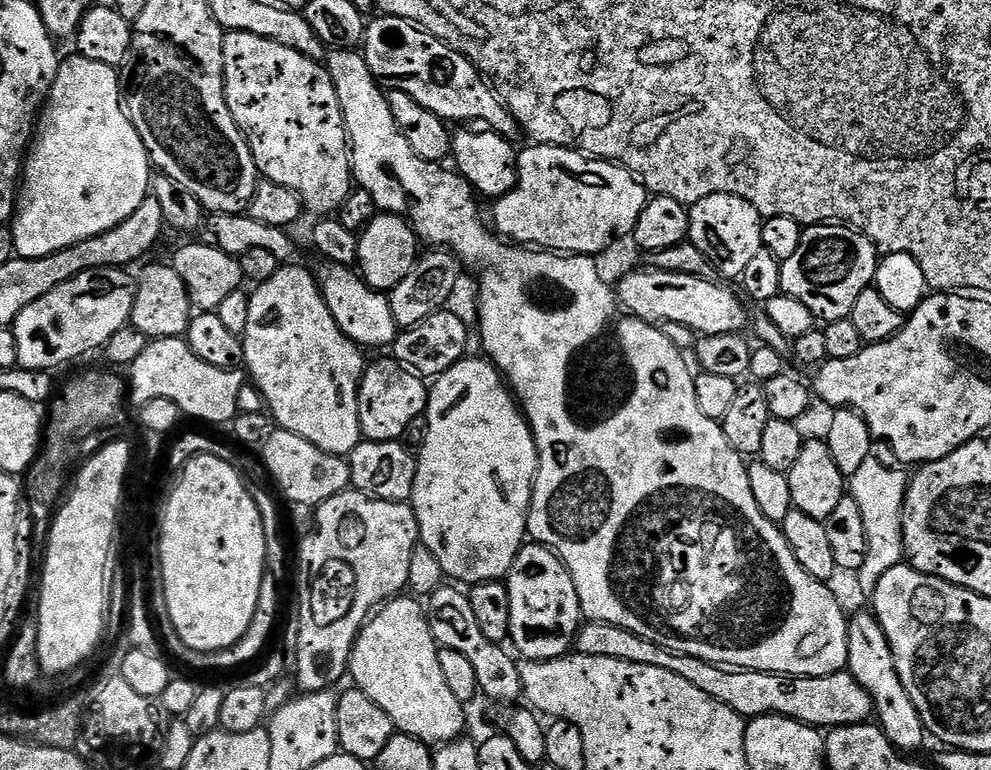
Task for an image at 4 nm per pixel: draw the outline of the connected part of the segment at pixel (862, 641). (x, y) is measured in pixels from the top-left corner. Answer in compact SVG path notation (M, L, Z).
M865 610L848 620L848 662L846 668L870 694L875 719L882 725L889 742L901 753L916 754L912 752L918 751L923 746L924 740L926 741L924 723L914 702L910 702L910 694L906 694L906 686L902 686L902 682L898 678L890 642L871 611Z

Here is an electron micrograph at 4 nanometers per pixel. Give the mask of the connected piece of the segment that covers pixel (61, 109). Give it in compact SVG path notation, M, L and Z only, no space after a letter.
M72 54L61 63L54 78L26 153L16 211L10 224L16 256L37 260L118 227L150 195L153 175L146 146L122 103L122 80L117 69L111 64L90 62L90 58Z

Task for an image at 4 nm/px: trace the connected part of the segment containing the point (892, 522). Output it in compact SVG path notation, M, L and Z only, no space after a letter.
M870 458L862 464L858 474L850 477L850 494L862 510L862 522L866 522L868 535L868 557L860 568L858 579L865 594L875 592L882 574L905 559L904 554L904 497L908 493L910 480L906 475L879 464Z

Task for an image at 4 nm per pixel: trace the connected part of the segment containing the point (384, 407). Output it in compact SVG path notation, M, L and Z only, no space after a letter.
M387 358L381 364L369 363L360 380L360 430L366 440L395 440L415 422L425 415L428 407L429 385L407 368L401 368L395 359Z

